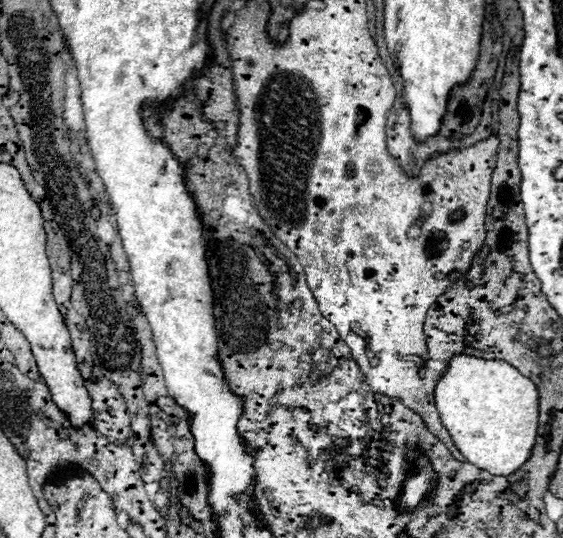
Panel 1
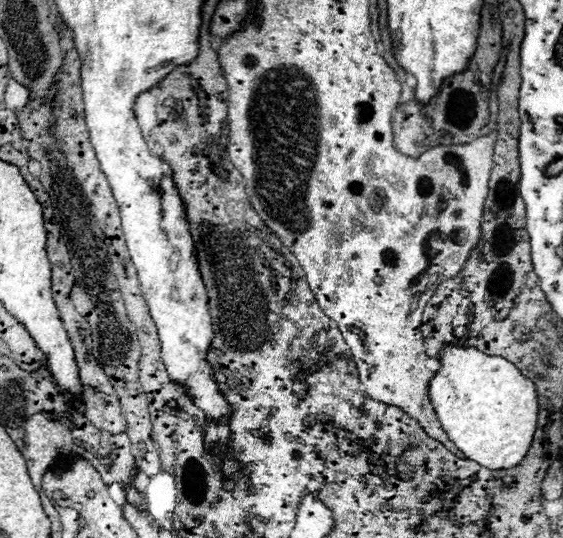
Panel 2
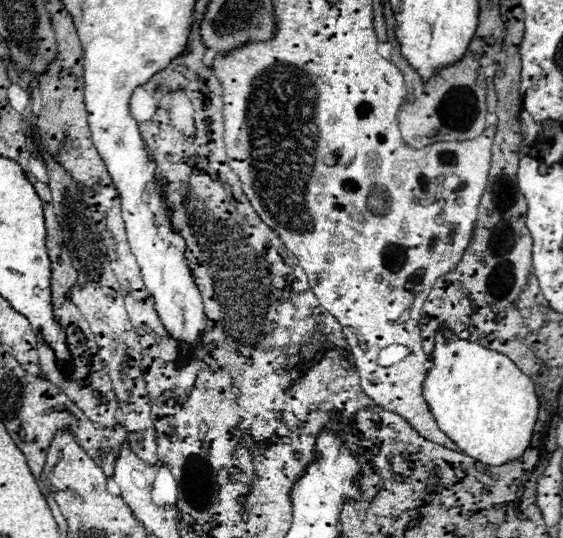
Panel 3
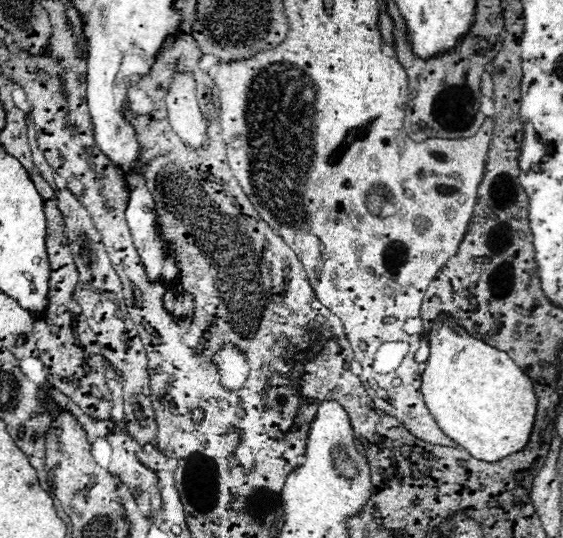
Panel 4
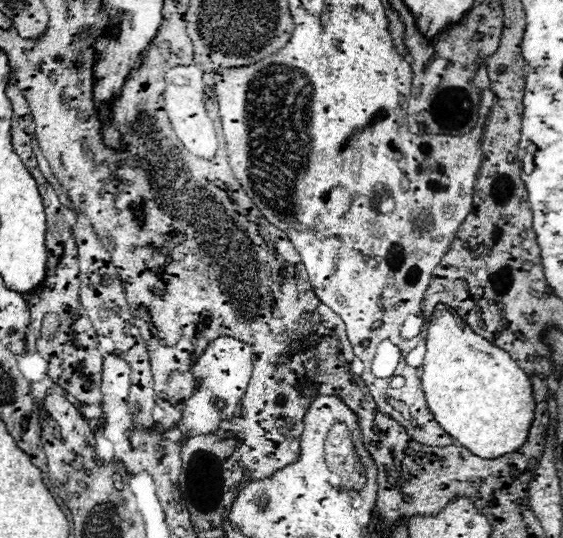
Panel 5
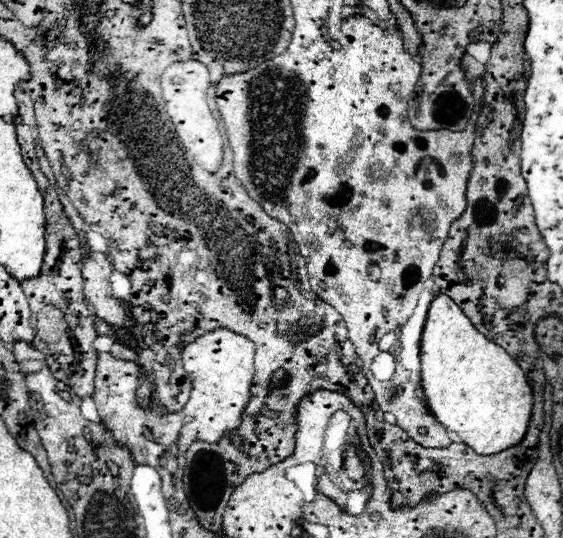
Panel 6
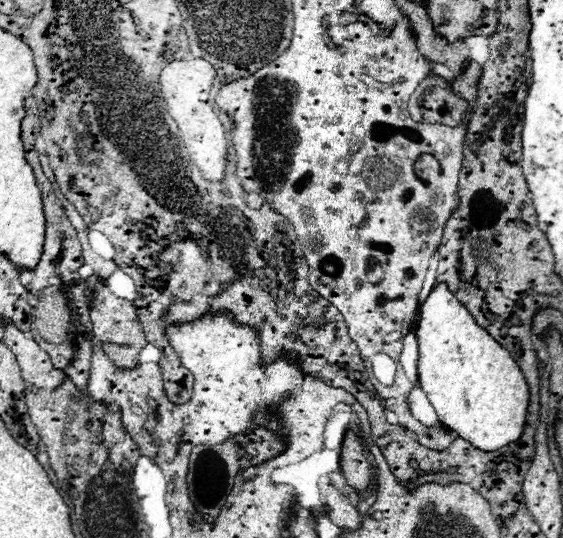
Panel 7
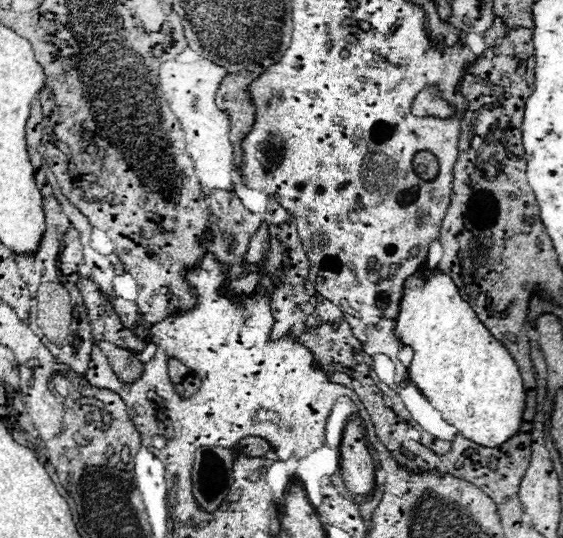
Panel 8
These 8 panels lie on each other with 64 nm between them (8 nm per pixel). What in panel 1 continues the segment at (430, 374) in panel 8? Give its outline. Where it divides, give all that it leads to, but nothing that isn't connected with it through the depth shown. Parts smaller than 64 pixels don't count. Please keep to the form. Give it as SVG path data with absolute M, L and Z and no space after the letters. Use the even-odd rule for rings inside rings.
M454 356L436 386L436 408L462 456L494 476L510 476L532 454L538 430L538 388L510 364Z

